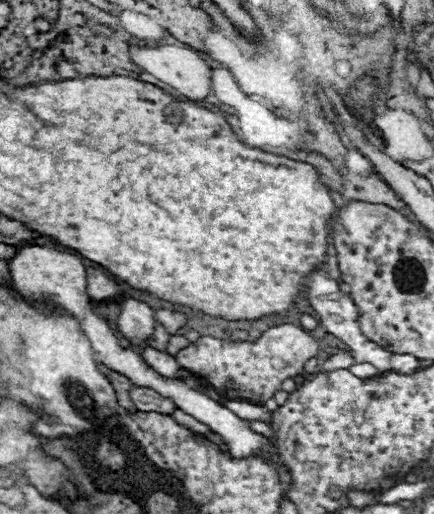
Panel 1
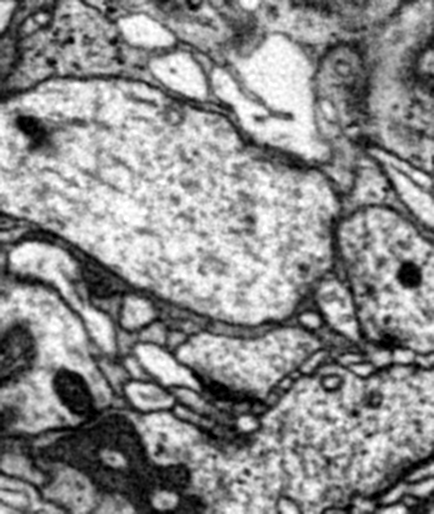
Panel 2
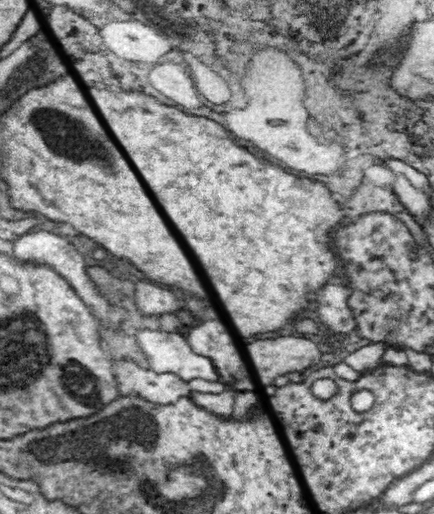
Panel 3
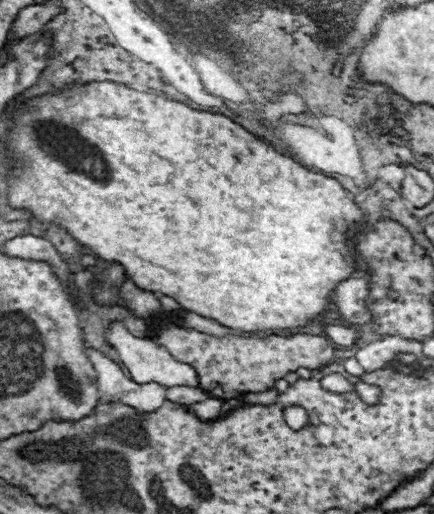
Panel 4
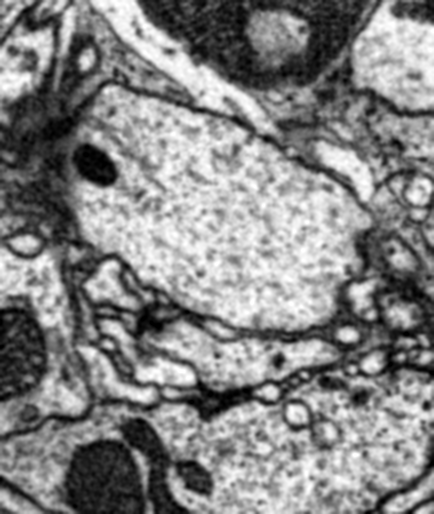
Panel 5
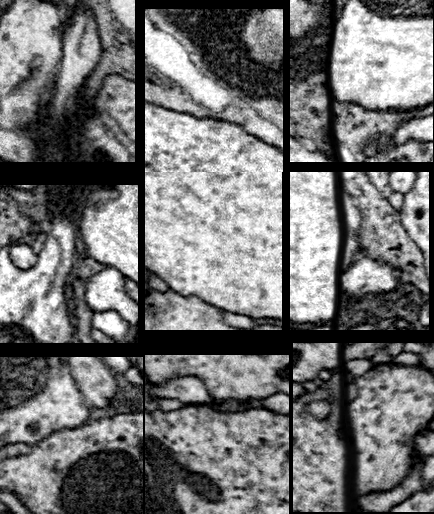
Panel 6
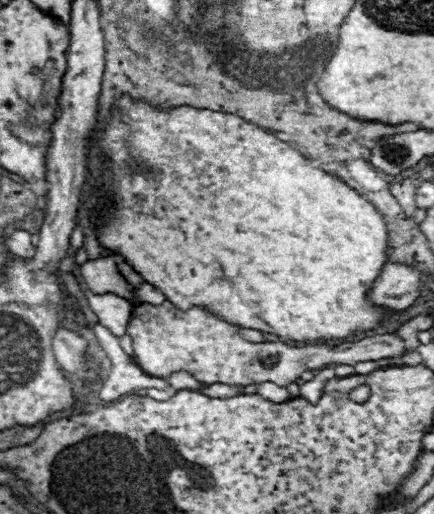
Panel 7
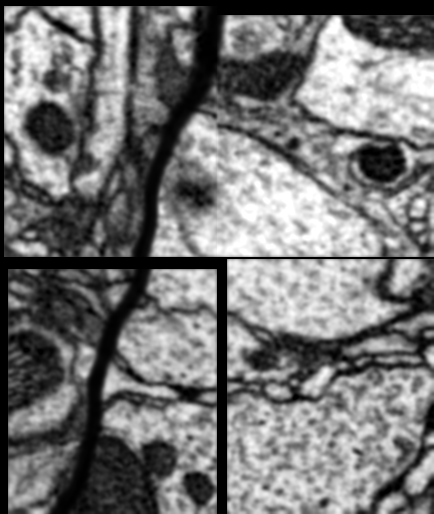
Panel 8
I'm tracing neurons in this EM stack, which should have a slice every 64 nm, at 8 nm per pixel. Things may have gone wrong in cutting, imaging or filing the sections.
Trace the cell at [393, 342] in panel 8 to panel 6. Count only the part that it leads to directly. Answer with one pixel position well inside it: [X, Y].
[165, 321]

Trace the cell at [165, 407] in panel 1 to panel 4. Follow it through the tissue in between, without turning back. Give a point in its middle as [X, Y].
[114, 387]

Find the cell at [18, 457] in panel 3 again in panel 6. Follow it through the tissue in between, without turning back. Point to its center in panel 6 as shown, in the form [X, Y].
[190, 496]

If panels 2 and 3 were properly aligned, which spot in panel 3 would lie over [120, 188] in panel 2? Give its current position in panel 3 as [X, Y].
[130, 182]

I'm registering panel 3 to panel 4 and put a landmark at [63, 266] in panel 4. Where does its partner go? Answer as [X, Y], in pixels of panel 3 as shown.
[73, 260]

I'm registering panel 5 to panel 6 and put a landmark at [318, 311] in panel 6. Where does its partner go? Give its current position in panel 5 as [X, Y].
[312, 324]

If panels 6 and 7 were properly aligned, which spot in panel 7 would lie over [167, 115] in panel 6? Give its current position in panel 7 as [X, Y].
[164, 106]

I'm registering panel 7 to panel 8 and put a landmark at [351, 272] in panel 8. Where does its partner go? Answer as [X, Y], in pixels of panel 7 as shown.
[352, 275]

